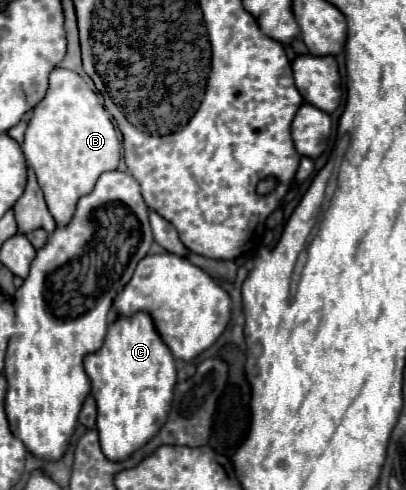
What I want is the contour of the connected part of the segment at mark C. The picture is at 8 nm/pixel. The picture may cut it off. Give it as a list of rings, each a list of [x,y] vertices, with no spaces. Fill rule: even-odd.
[[[135,313],[133,317],[123,317],[111,323],[103,347],[97,353],[85,357],[85,371],[91,377],[91,393],[97,401],[97,433],[101,451],[109,461],[125,461],[129,455],[133,455],[133,451],[141,449],[149,439],[153,439],[153,435],[157,435],[169,415],[177,379],[175,359],[155,331],[151,317],[147,313]]]

